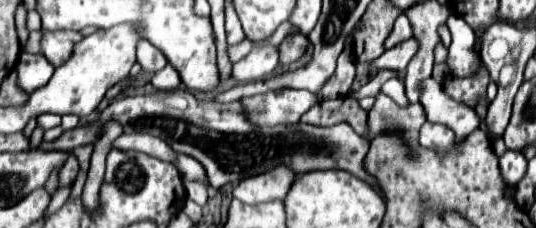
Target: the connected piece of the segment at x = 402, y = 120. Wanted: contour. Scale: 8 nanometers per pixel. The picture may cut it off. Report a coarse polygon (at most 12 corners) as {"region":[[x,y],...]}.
{"region":[[381,90],[368,112],[369,142],[383,130],[401,130],[415,148],[425,122],[421,104],[397,106]]}

